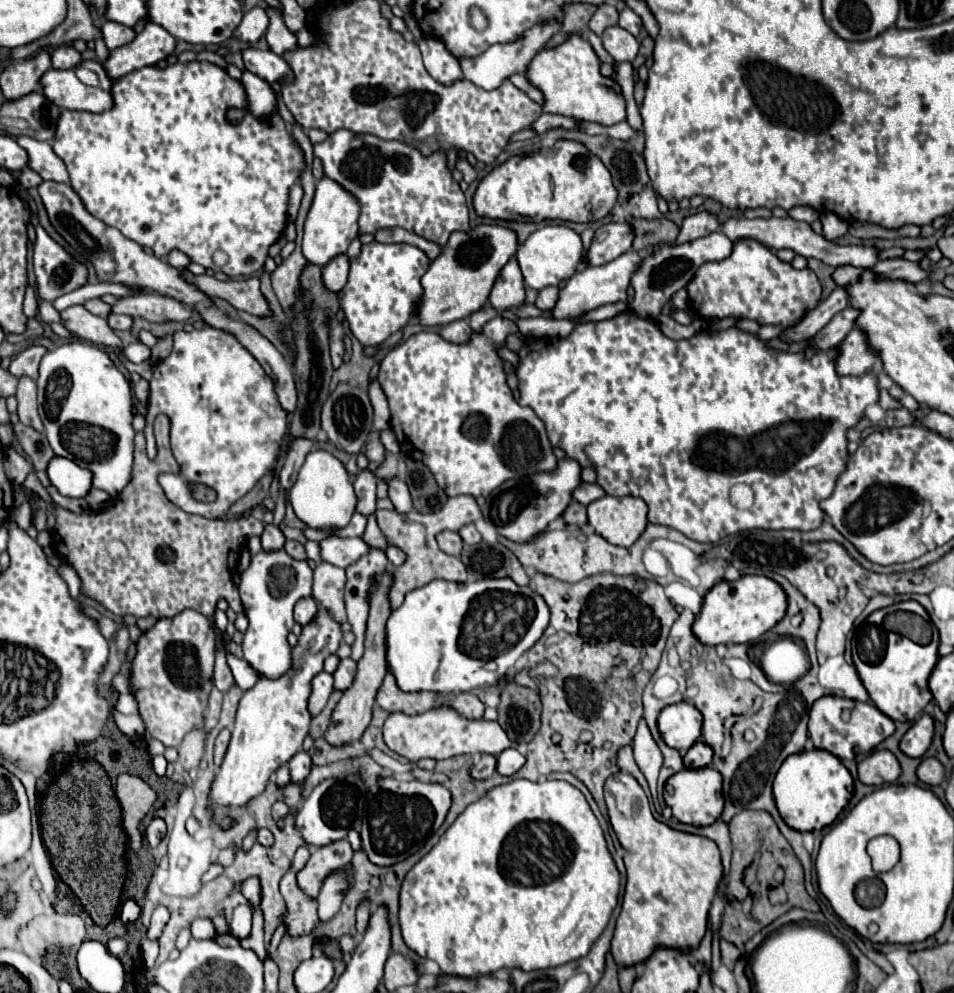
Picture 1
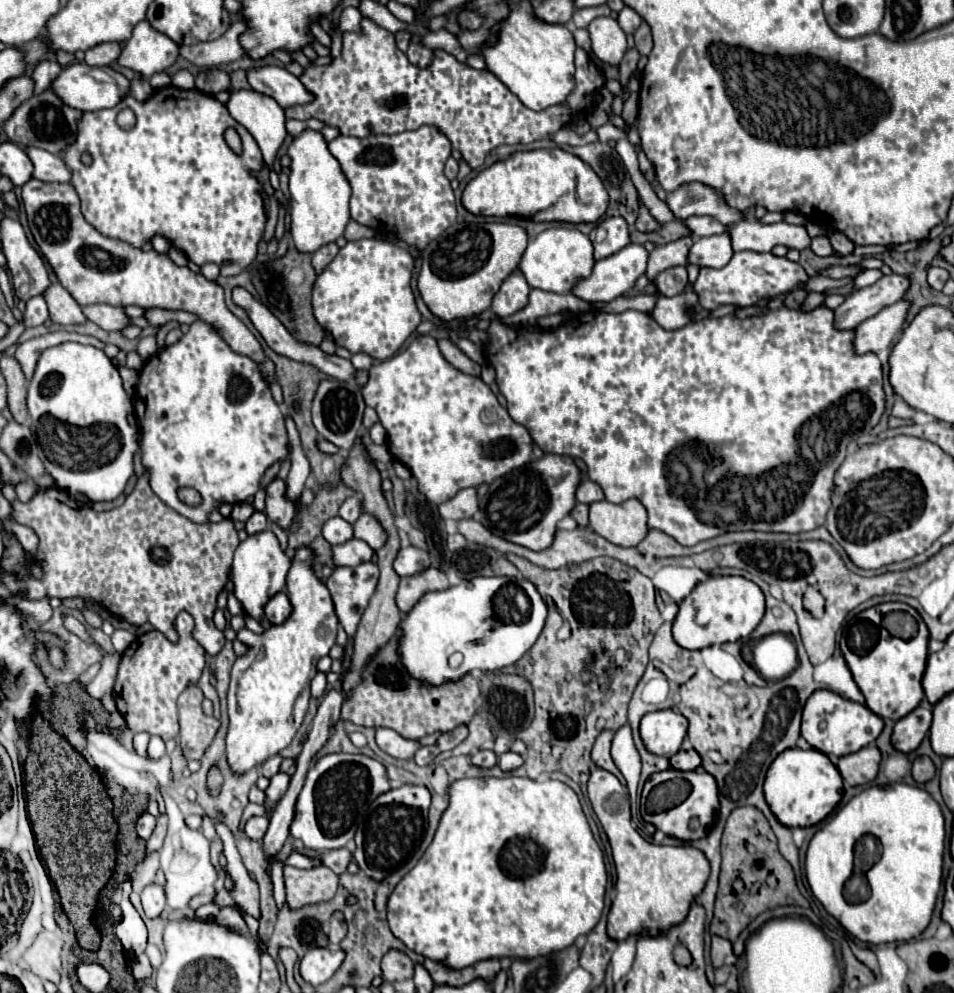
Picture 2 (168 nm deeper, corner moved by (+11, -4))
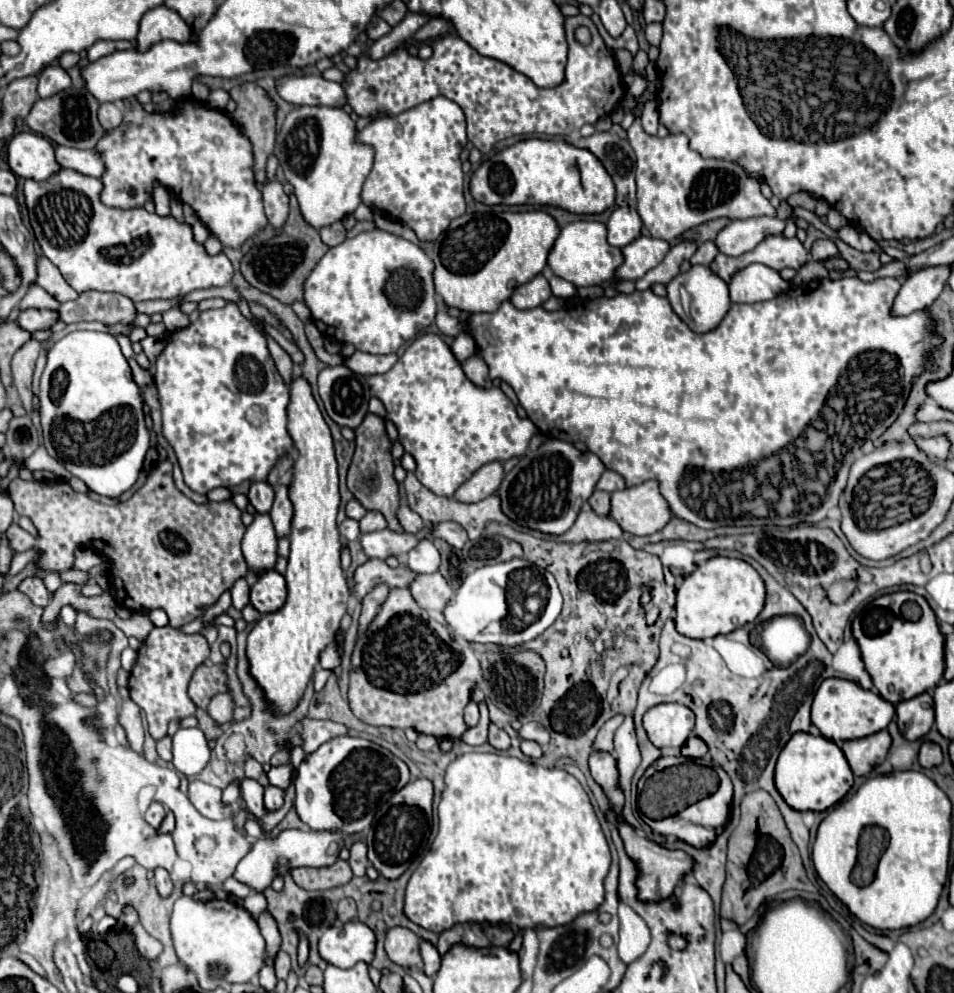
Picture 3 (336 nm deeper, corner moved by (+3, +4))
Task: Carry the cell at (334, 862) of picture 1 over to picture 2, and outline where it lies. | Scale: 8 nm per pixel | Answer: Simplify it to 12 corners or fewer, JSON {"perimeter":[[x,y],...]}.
{"perimeter":[[348,849],[316,855],[324,867],[344,873],[350,863]]}

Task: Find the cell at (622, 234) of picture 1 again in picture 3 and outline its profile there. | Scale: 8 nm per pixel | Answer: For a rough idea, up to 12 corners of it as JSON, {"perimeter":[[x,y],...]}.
{"perimeter":[[632,207],[608,219],[608,243],[626,247],[642,229]]}

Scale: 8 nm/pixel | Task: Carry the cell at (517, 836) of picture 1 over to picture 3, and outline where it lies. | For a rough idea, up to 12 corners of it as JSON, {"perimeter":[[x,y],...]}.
{"perimeter":[[448,765],[404,913],[566,925],[610,849],[576,777]]}

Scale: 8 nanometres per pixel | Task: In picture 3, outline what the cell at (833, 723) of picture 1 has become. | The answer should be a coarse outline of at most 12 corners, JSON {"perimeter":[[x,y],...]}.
{"perimeter":[[826,679],[812,723],[834,741],[888,727],[894,705],[848,679]]}

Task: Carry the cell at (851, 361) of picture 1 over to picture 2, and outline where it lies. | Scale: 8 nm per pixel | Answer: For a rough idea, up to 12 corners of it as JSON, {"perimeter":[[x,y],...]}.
{"perimeter":[[898,301],[854,329],[854,353],[888,349],[908,303]]}

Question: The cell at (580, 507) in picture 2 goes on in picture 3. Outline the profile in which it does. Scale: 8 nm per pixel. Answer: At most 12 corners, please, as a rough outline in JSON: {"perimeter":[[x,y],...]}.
{"perimeter":[[596,489],[588,503],[598,515],[610,513],[610,493]]}

